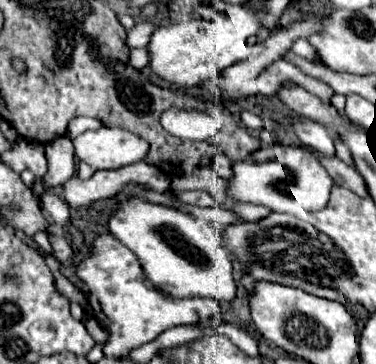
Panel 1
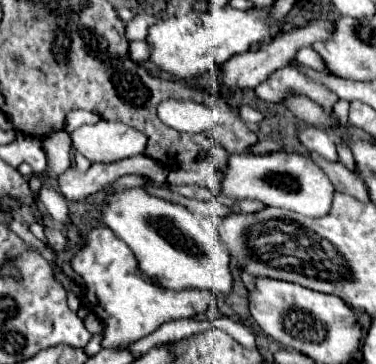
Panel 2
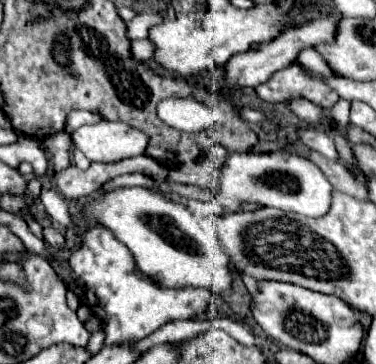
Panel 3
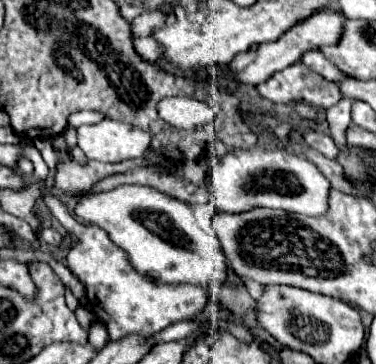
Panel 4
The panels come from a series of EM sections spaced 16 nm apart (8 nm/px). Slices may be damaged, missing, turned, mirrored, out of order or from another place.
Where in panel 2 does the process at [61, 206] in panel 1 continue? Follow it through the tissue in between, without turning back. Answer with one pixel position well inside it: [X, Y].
[53, 201]

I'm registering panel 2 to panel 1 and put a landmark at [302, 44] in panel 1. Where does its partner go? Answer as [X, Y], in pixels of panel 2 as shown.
[305, 51]

